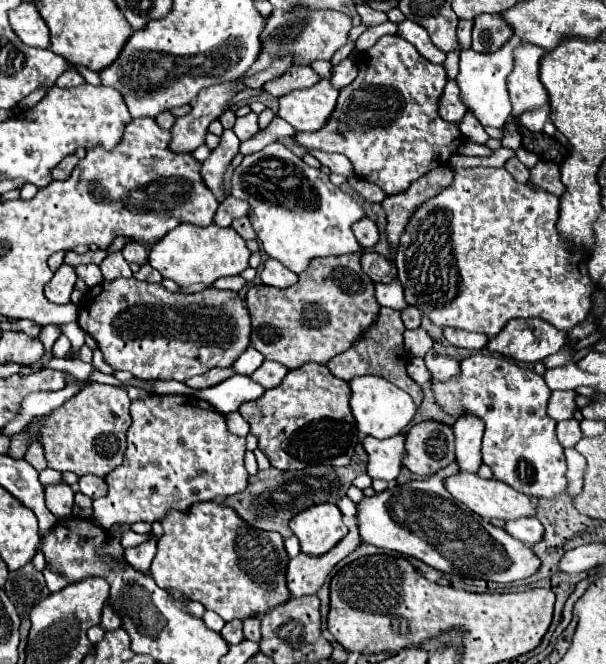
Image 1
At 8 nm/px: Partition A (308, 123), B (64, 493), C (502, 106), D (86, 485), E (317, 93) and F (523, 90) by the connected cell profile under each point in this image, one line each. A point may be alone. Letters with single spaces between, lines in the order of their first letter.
A E
B
C
D
F

